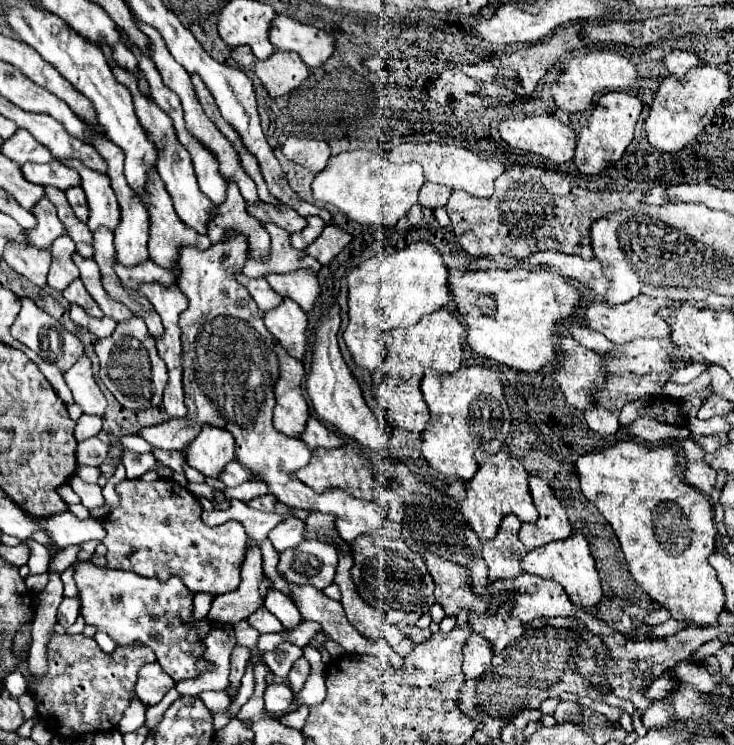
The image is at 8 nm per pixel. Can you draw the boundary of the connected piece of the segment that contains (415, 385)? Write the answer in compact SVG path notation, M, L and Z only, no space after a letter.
M440 308L432 314L428 314L426 318L422 318L418 324L410 326L410 328L394 328L390 332L384 334L384 342L386 342L386 360L376 368L374 372L374 392L378 402L388 410L388 416L404 430L412 430L412 432L422 432L426 422L428 422L428 408L424 404L422 392L420 392L420 380L424 376L426 368L434 368L436 372L456 372L460 368L462 362L462 342L464 342L464 326L462 322L448 310L448 308Z

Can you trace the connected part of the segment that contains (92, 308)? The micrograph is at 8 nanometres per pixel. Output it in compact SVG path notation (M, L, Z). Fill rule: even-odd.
M74 280L74 282L62 292L62 296L64 296L70 304L82 306L90 316L96 316L96 318L102 318L102 316L104 316L104 312L98 308L98 304L92 300L92 296L86 292L82 280Z

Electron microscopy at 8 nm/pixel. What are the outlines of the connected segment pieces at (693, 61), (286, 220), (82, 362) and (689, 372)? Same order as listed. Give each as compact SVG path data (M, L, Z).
M670 50L666 54L666 58L664 58L664 64L670 70L670 74L682 76L690 68L694 68L696 64L700 64L700 60L694 54L688 54L688 52L682 52L682 50Z
M260 204L258 208L248 208L248 212L256 218L262 218L266 216L268 222L274 222L276 226L280 226L282 230L286 230L288 234L294 234L294 232L300 232L306 228L306 218L302 218L300 214L296 214L296 210L290 210L288 206L284 208L274 208L270 204Z
M82 356L68 372L64 372L64 378L74 394L74 402L82 408L84 414L104 416L106 398L94 380L92 362L88 356Z
M697 362L692 364L687 368L682 370L674 371L670 377L670 381L676 382L680 385L686 385L690 383L693 379L698 377L699 374L702 374L706 371L709 363L708 362Z

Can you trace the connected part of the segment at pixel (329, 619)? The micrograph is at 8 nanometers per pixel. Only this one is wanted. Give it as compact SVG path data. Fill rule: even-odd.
M288 582L288 588L292 592L292 600L296 604L296 608L300 610L302 618L304 620L314 620L322 626L324 632L328 632L336 642L342 642L342 646L346 646L346 650L350 650L352 654L374 654L374 656L386 656L386 660L392 664L392 668L402 668L402 658L386 644L386 642L366 642L366 638L362 638L358 634L358 630L354 630L354 626L348 622L344 610L342 610L342 604L332 600L332 598L326 598L326 594L320 590L320 588L314 588L314 586L300 586L300 584L294 584L294 582Z

